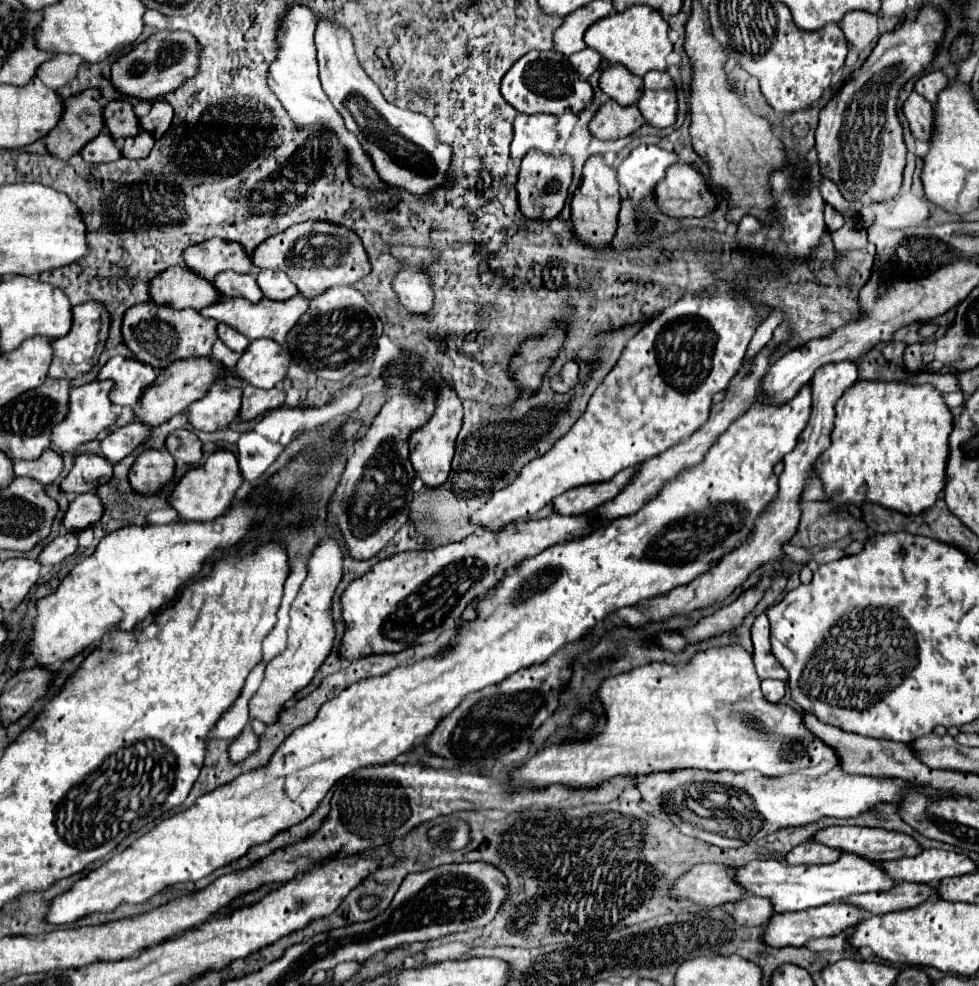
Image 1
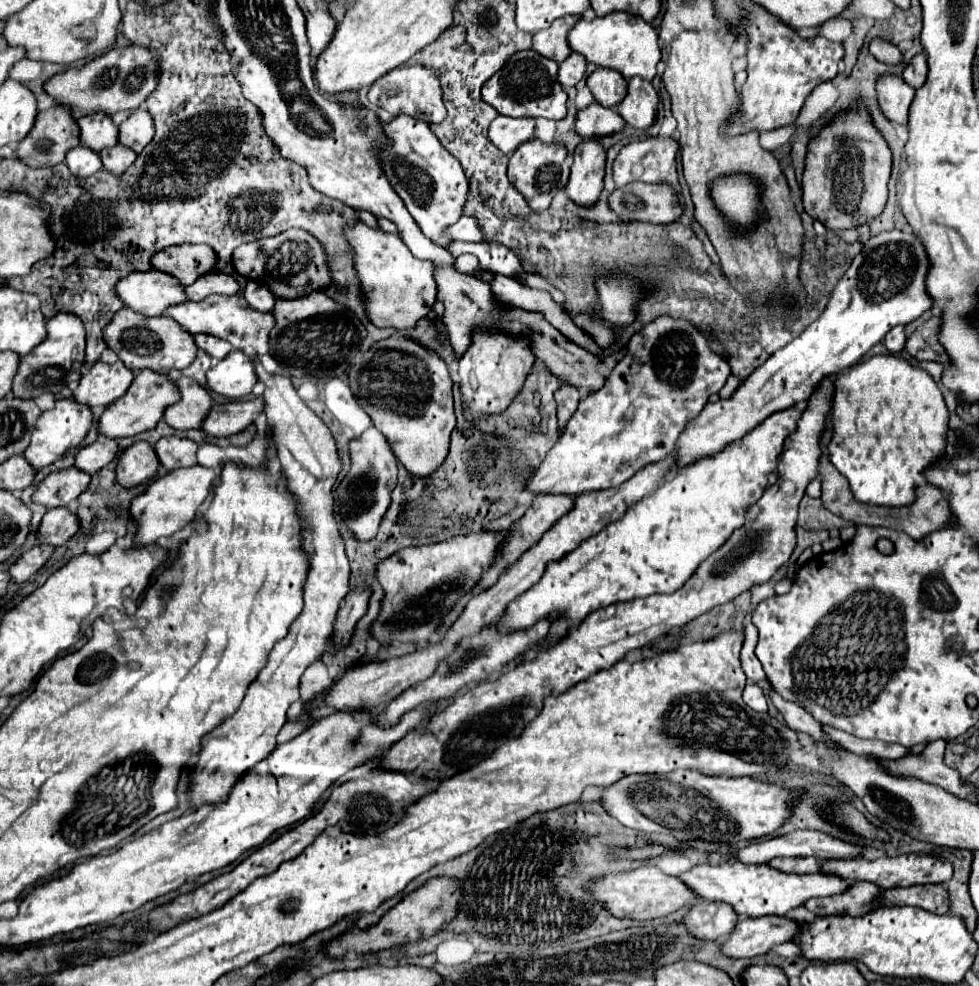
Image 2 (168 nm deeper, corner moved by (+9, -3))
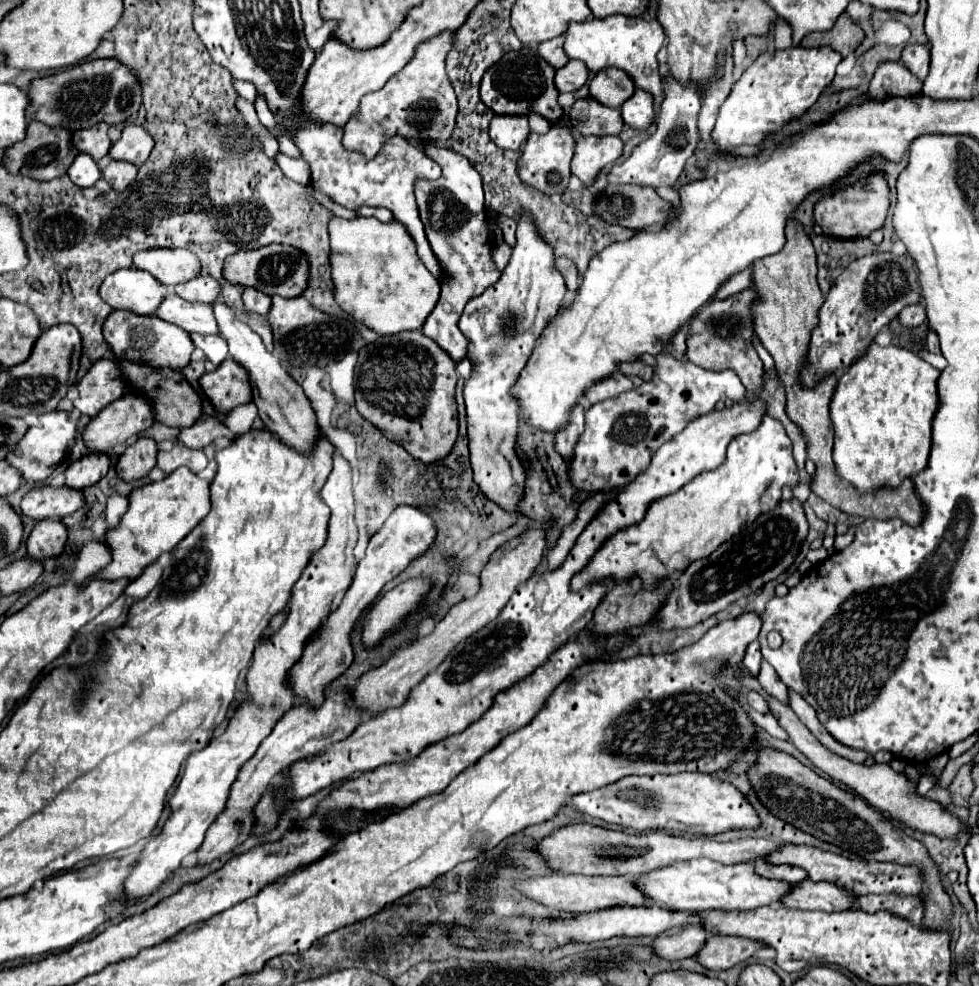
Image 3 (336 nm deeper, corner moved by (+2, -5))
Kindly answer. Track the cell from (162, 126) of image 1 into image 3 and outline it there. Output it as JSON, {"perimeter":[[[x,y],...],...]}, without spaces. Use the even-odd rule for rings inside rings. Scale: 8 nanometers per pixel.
{"perimeter":[[[129,124],[123,128],[121,138],[111,146],[109,158],[125,160],[139,168],[149,158],[153,146],[155,146],[153,136],[149,136],[149,132],[145,132],[143,126]]]}

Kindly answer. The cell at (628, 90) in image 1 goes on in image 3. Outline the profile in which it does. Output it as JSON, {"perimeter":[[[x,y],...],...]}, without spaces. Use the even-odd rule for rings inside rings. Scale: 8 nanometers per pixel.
{"perimeter":[[[605,68],[593,76],[589,92],[593,98],[597,98],[597,102],[619,108],[627,98],[633,96],[635,84],[627,72],[619,68]]]}

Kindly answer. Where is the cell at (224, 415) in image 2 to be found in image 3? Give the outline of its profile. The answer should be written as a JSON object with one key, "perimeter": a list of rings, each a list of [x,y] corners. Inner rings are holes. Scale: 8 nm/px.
{"perimeter":[[[203,414],[191,428],[183,428],[179,434],[179,442],[183,442],[187,448],[193,450],[205,448],[217,438],[233,440],[233,430],[229,430],[223,420],[209,414]]]}

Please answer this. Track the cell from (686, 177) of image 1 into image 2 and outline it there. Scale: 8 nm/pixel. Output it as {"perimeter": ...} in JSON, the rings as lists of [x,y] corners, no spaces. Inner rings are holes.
{"perimeter":[[[626,184],[610,194],[608,206],[624,222],[640,220],[652,224],[670,224],[682,216],[682,206],[666,184]]]}

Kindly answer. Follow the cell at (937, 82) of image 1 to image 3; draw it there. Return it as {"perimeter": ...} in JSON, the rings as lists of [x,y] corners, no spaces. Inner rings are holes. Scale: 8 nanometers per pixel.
{"perimeter":[[[907,44],[903,50],[903,64],[923,82],[929,74],[929,48],[921,44]]]}

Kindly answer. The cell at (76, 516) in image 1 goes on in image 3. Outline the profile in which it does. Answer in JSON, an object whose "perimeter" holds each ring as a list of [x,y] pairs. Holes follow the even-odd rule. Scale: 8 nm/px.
{"perimeter":[[[41,520],[35,524],[29,540],[27,550],[29,558],[53,558],[65,550],[67,542],[67,526],[61,520]]]}

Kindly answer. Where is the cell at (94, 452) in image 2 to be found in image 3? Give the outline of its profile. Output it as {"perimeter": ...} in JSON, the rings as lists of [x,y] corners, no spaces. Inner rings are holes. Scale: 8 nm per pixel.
{"perimeter":[[[91,452],[69,464],[69,468],[65,470],[65,484],[79,490],[87,488],[99,482],[109,472],[109,464],[111,464],[111,458],[107,454]]]}

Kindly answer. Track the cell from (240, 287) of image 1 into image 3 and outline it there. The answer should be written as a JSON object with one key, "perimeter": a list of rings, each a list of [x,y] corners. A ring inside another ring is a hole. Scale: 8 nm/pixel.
{"perimeter":[[[197,276],[185,284],[177,284],[175,292],[189,302],[213,302],[221,296],[221,288],[223,284],[217,282],[217,278]]]}

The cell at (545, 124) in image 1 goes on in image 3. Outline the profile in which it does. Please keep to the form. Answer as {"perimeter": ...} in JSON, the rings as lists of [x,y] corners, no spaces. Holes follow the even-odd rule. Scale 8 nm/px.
{"perimeter":[[[525,114],[521,116],[495,116],[489,126],[489,136],[491,140],[505,148],[505,150],[515,150],[519,152],[521,144],[527,142],[529,138],[529,118]]]}

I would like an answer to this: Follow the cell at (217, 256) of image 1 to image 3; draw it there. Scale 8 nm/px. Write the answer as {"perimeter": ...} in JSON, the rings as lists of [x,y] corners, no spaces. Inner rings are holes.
{"perimeter":[[[145,250],[137,252],[133,262],[167,286],[189,282],[201,272],[201,262],[191,250]]]}

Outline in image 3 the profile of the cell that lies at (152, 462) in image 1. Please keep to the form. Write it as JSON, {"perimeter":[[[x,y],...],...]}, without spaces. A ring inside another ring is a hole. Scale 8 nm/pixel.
{"perimeter":[[[137,438],[117,460],[117,476],[125,482],[147,478],[157,464],[157,442],[153,438]]]}

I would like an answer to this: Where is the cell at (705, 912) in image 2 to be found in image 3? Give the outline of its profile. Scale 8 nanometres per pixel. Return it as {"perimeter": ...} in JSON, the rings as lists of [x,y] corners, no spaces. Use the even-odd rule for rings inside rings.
{"perimeter":[[[681,926],[681,930],[669,930],[669,934],[661,934],[655,940],[655,952],[667,960],[681,960],[695,956],[701,946],[705,946],[709,934],[701,930],[701,926]]]}

